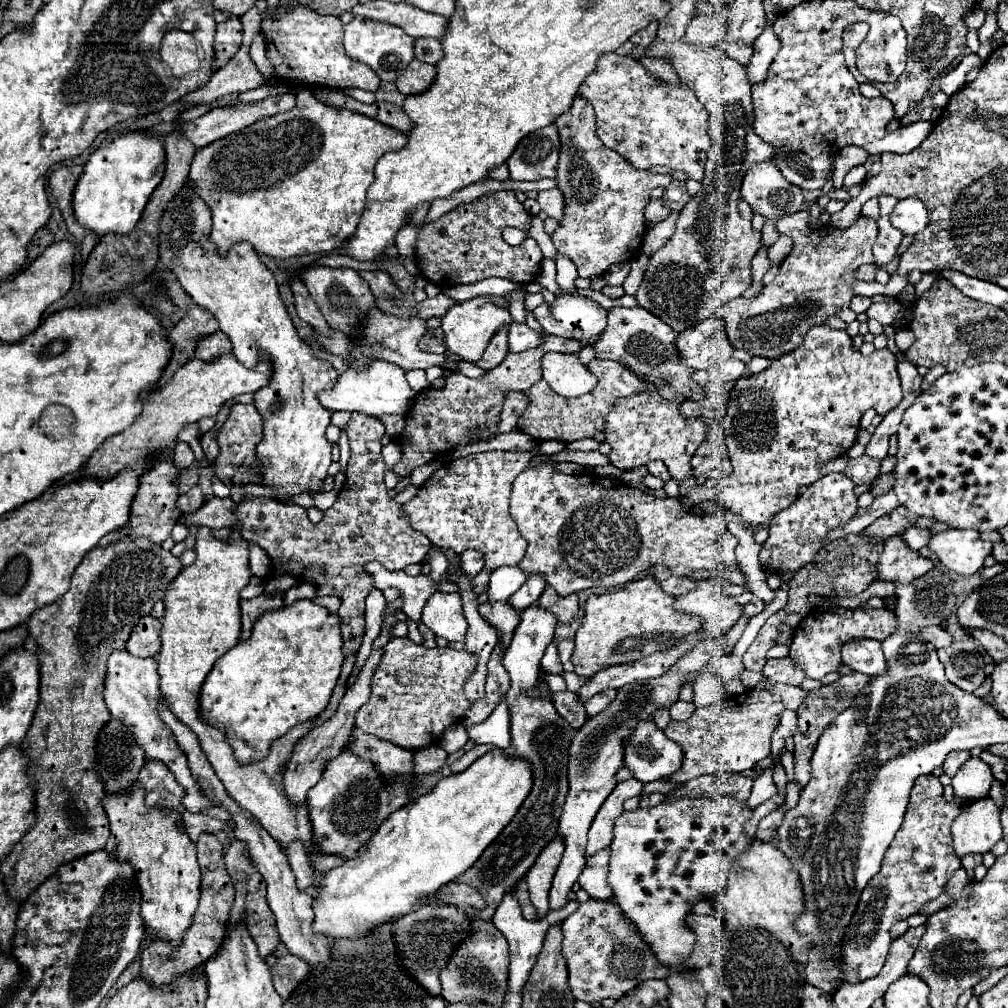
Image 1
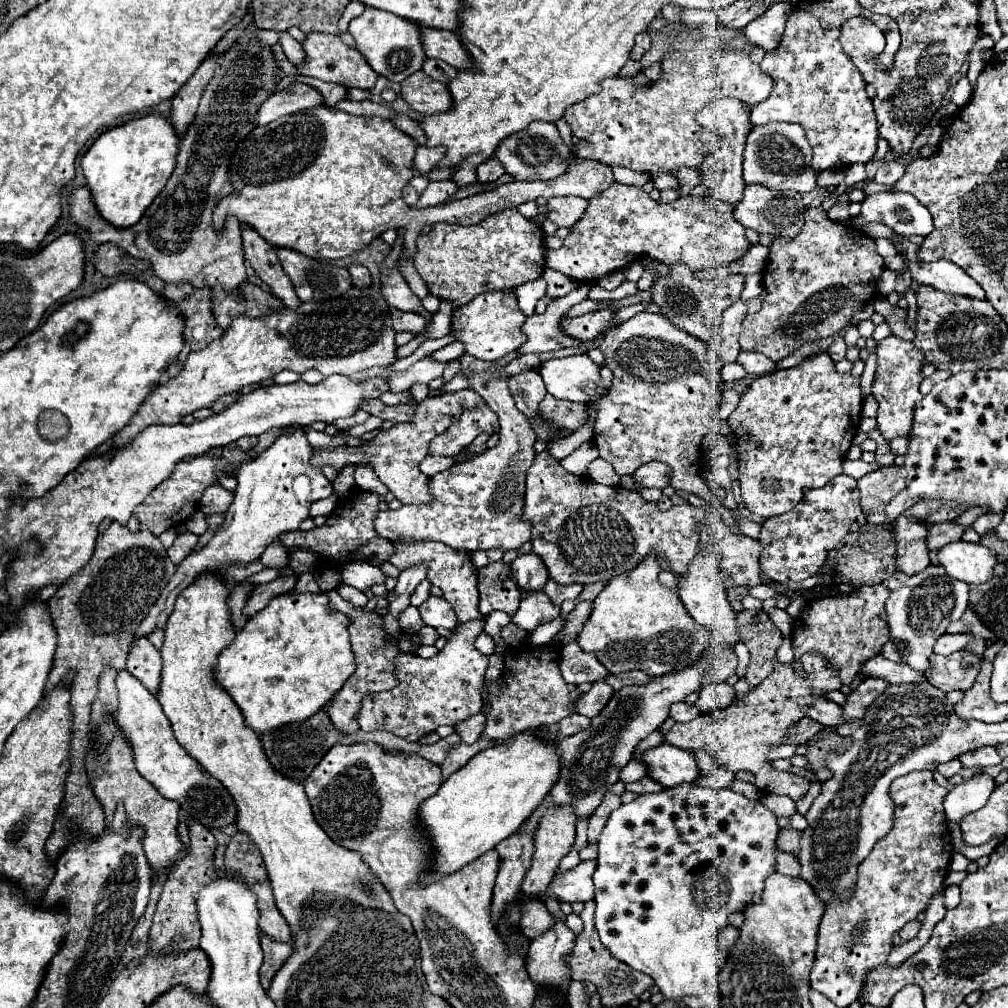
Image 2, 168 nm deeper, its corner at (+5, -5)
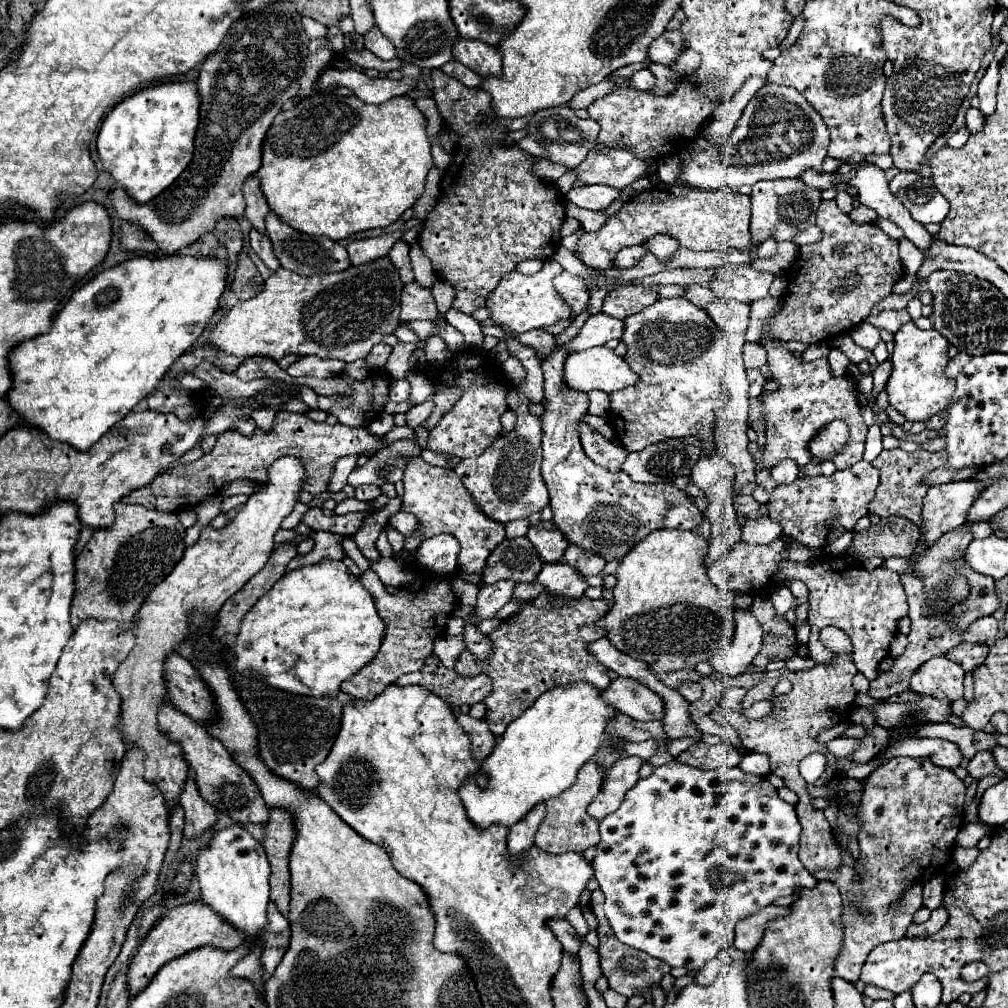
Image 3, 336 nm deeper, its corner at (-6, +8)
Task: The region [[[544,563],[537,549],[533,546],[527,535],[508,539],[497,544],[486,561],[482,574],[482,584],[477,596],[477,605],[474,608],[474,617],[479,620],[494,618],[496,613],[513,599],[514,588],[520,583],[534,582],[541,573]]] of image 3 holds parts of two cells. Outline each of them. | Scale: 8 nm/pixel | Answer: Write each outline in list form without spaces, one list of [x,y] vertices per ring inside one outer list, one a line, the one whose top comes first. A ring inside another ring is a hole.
[[[527,535],[497,544],[486,561],[482,583],[495,584],[512,579],[516,585],[534,582],[544,563]]]
[[[500,580],[495,584],[482,583],[477,596],[477,605],[474,608],[474,617],[479,620],[494,618],[496,613],[513,599],[514,580]]]

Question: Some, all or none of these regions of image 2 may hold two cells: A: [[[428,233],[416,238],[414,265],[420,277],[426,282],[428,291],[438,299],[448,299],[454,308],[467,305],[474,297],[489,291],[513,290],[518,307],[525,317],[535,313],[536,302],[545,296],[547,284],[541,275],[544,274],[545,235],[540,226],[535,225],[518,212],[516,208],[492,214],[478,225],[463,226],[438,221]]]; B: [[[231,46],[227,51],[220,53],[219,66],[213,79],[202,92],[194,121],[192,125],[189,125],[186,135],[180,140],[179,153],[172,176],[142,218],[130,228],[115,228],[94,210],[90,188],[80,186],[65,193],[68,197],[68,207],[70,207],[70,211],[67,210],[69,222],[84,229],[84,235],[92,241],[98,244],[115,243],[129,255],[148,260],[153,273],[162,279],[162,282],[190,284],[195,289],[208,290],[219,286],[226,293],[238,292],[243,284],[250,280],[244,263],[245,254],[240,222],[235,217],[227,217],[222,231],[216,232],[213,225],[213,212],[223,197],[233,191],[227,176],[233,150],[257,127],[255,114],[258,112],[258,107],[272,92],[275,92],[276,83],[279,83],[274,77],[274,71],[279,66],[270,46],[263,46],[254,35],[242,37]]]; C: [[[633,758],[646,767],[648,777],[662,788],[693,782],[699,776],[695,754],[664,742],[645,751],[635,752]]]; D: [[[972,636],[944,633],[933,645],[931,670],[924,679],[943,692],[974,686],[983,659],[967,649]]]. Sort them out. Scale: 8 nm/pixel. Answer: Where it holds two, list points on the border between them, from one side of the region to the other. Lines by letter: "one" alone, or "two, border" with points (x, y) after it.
A: two, border (540, 278), (534, 278), (518, 285), (513, 290)
B: one
C: one
D: two, border (966, 648), (961, 648), (950, 654), (933, 654)

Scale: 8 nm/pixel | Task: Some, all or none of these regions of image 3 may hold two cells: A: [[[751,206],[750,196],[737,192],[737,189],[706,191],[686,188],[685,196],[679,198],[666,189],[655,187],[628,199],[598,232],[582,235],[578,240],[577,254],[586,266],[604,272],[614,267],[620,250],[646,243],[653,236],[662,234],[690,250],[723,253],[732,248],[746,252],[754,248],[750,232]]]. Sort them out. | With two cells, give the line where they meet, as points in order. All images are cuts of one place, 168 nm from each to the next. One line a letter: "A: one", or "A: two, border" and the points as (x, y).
A: one

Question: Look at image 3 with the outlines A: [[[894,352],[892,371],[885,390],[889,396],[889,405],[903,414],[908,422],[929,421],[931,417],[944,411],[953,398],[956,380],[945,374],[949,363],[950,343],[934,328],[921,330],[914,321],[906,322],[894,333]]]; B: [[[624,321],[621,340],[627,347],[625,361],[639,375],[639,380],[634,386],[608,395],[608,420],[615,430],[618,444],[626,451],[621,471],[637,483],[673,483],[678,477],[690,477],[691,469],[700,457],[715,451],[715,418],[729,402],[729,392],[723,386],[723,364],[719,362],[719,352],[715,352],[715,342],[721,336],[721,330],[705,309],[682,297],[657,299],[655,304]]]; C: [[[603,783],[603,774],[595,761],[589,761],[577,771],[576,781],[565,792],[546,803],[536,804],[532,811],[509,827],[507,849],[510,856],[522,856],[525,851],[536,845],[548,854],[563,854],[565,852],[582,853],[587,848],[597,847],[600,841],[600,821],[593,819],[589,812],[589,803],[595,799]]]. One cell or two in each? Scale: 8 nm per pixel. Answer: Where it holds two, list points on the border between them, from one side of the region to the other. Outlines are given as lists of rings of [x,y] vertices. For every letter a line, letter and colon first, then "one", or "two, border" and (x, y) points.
A: one
B: two, border (626, 452), (643, 449), (665, 438), (694, 435), (703, 445), (702, 456)
C: two, border (546, 803), (544, 817), (540, 821), (534, 836), (534, 844)

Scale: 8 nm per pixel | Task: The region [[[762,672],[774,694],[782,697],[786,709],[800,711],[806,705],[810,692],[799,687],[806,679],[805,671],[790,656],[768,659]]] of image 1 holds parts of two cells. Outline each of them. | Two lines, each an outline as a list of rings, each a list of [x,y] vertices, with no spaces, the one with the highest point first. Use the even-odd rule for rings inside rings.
[[[790,656],[768,659],[762,672],[771,687],[779,683],[800,685],[806,679],[805,671]]]
[[[779,683],[772,686],[775,695],[782,697],[786,709],[800,711],[806,705],[810,692],[800,688],[799,685]]]

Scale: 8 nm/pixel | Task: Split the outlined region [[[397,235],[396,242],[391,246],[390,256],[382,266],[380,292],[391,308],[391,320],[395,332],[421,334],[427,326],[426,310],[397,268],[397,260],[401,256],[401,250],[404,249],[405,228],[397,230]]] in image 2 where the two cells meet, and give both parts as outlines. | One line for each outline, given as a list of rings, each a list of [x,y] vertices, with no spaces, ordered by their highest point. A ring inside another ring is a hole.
[[[405,228],[397,230],[397,235],[396,242],[391,246],[390,256],[382,266],[380,292],[390,308],[425,314],[426,310],[422,307],[422,301],[410,290],[409,285],[398,271],[397,260],[401,256],[401,250],[404,249]]]
[[[391,308],[391,320],[395,332],[412,332],[421,334],[427,326],[425,314],[400,311],[400,309]]]

